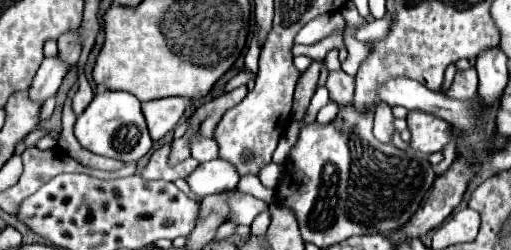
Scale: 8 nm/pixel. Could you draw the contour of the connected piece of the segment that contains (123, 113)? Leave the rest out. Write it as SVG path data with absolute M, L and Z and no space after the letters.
M99 88L93 102L77 118L75 136L81 142L81 146L91 150L93 154L117 158L121 162L137 162L153 146L153 140L147 132L145 116L141 112L141 102L131 92L123 92L123 90L103 92L103 88Z

